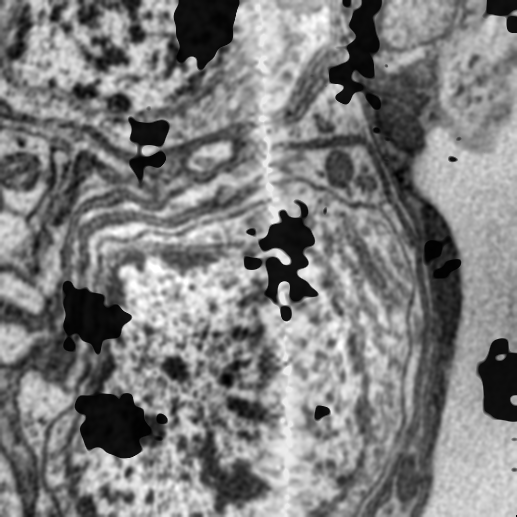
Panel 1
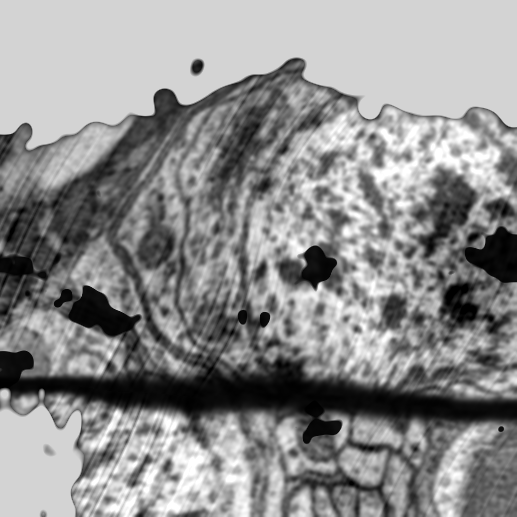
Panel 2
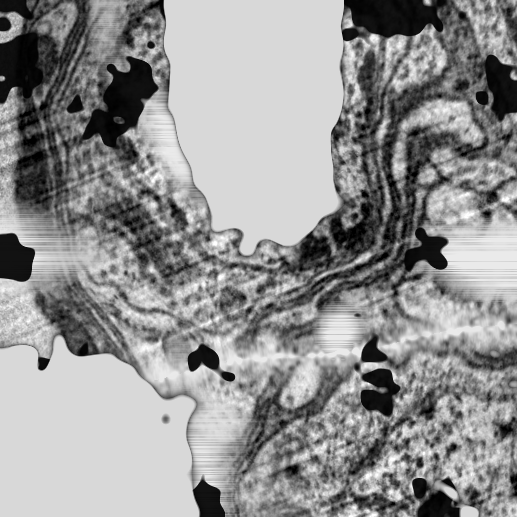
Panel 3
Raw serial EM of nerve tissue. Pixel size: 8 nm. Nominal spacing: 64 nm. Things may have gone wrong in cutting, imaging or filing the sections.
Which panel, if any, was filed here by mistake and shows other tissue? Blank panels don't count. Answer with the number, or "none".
none

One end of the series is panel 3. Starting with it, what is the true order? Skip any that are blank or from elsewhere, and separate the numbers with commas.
3, 2, 1

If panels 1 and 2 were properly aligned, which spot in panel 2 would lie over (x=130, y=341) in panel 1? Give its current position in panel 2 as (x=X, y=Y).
(x=387, y=376)

